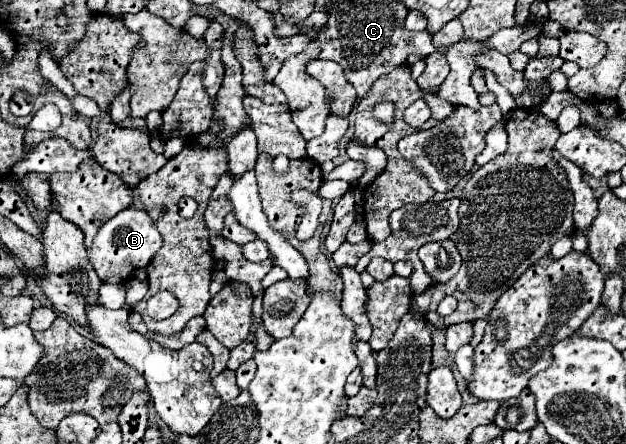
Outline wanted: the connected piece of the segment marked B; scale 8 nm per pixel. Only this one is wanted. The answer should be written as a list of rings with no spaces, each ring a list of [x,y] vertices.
[[[127,207],[99,229],[89,249],[89,259],[103,283],[125,283],[131,279],[135,269],[149,265],[159,247],[161,247],[161,235],[157,233],[151,217],[143,209]]]

